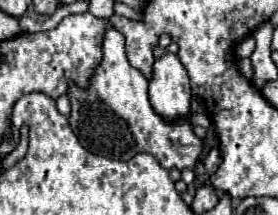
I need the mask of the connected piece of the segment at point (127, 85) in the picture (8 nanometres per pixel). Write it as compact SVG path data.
M108 27L104 33L104 59L92 71L88 87L78 87L70 83L68 99L72 113L68 117L70 127L82 147L90 153L130 161L138 153L150 153L164 169L194 169L202 157L202 139L194 135L190 117L180 117L168 121L158 115L148 101L148 83L146 75L134 69L126 57L126 39L116 27Z

